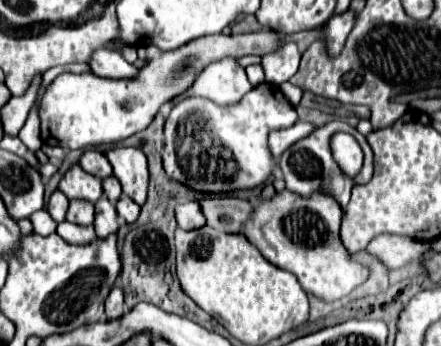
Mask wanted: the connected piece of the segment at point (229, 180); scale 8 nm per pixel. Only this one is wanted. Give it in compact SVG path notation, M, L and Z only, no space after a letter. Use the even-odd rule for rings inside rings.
M260 83L258 87L248 91L248 95L244 95L240 103L228 105L228 107L216 105L204 97L188 97L182 103L178 103L172 109L170 117L166 119L166 127L164 127L166 145L164 145L164 153L162 153L164 169L172 179L178 179L180 183L184 183L200 193L226 193L226 191L234 191L234 189L250 189L250 187L262 185L272 173L272 153L268 151L268 133L272 129L290 127L296 121L298 121L298 115L294 111L294 107L282 95L282 91L270 83ZM192 113L206 117L206 135L208 137L202 141L196 139L194 149L190 143L190 149L184 147L180 151L180 145L184 145L184 141L180 143L178 125L186 123L186 119ZM220 153L232 153L236 171L220 171L222 163L218 163L218 161L224 161Z

